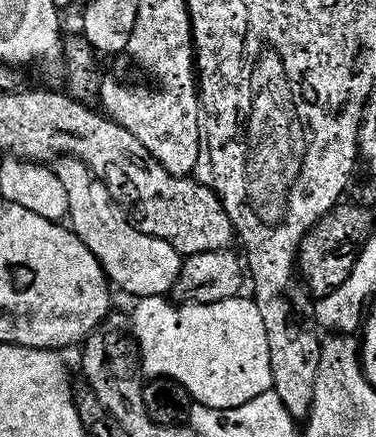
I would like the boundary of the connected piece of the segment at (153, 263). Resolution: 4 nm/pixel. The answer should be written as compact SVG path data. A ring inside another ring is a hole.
M66 160L63 162L66 163L62 167L57 167L56 172L70 192L71 211L68 218L69 221L74 221L72 229L79 240L90 249L92 256L96 256L96 260L102 266L102 271L106 273L107 279L117 289L119 286L124 293L135 294L135 299L138 300L157 298L173 291L175 283L178 282L178 276L182 271L183 255L178 254L176 248L172 248L172 244L168 244L164 240L156 240L152 236L137 230L126 211L114 201L106 184L95 179L94 175L87 170L85 162L81 160Z

